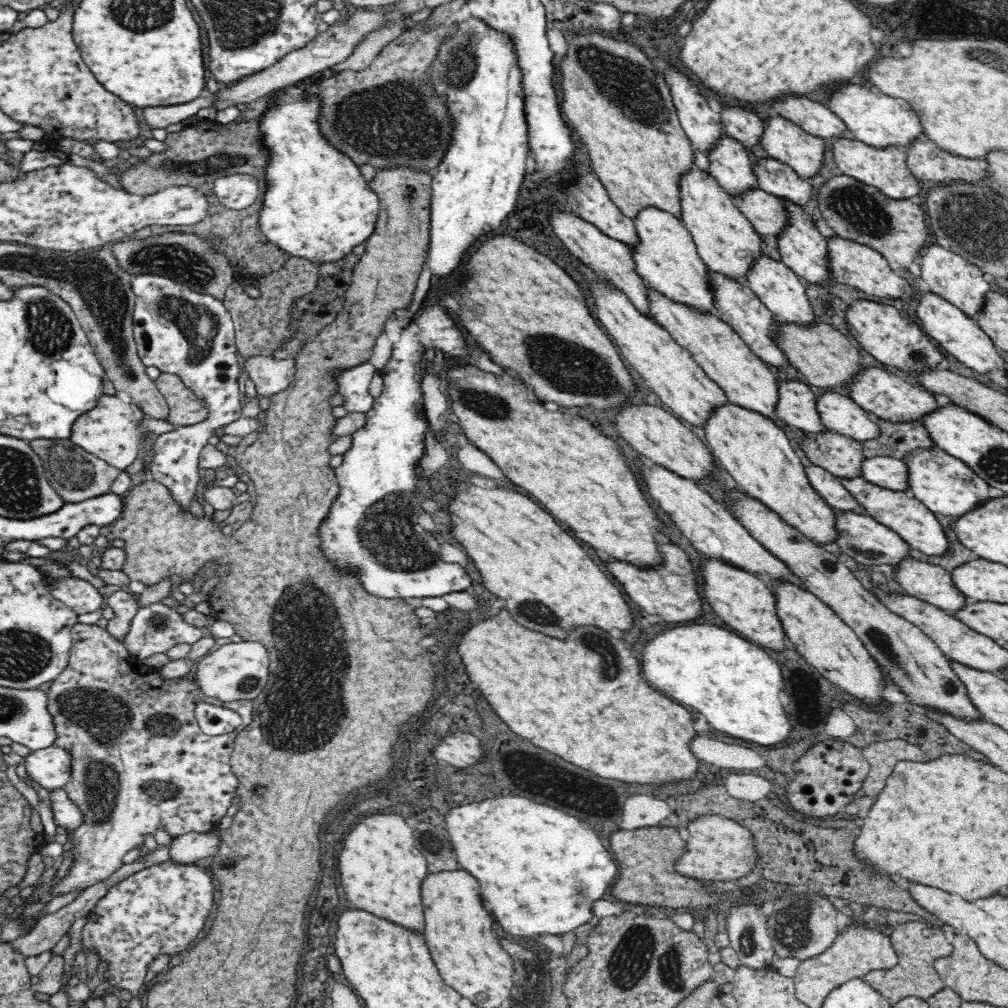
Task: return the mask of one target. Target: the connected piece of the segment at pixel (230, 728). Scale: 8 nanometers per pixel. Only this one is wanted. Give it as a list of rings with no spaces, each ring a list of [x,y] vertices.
[[[204,702],[195,705],[194,714],[201,730],[210,737],[234,732],[243,723],[238,713]]]

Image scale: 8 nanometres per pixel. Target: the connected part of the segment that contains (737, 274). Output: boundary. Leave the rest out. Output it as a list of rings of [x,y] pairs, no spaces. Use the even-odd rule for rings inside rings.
[[[697,166],[690,168],[681,176],[679,193],[682,195],[682,225],[692,234],[698,256],[712,271],[730,279],[745,282],[750,266],[762,256],[760,234],[754,231],[719,182],[708,172]]]

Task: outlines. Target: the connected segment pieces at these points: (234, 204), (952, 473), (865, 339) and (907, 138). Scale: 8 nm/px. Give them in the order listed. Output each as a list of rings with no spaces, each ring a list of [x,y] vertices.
[[[249,174],[221,176],[213,182],[213,191],[220,203],[233,210],[249,208],[259,198],[259,184]]]
[[[915,448],[903,460],[908,469],[908,487],[914,498],[923,502],[932,512],[956,518],[990,500],[986,480],[978,476],[962,460],[950,456],[942,449]]]
[[[854,299],[848,305],[845,317],[852,336],[866,352],[885,366],[895,366],[909,374],[921,373],[927,368],[936,367],[944,358],[919,323],[911,315],[894,306],[866,299]]]
[[[850,82],[842,83],[832,90],[830,99],[824,104],[841,118],[848,128],[849,136],[871,147],[900,147],[905,150],[913,140],[923,133],[917,112],[907,100],[894,98],[882,92],[868,89]]]

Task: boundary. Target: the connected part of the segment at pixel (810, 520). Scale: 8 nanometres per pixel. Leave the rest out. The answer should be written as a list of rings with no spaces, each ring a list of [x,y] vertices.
[[[726,401],[710,413],[703,431],[713,456],[740,490],[778,513],[816,544],[836,544],[839,531],[834,509],[810,485],[804,465],[790,447],[790,440],[772,419]]]

